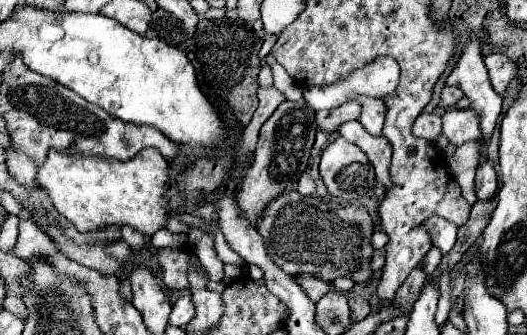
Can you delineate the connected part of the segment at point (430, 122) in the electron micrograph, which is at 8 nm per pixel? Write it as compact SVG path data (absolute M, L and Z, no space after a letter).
M421 113L413 125L413 135L431 141L431 145L439 145L439 149L445 149L449 145L447 137L441 133L441 115L437 113Z

